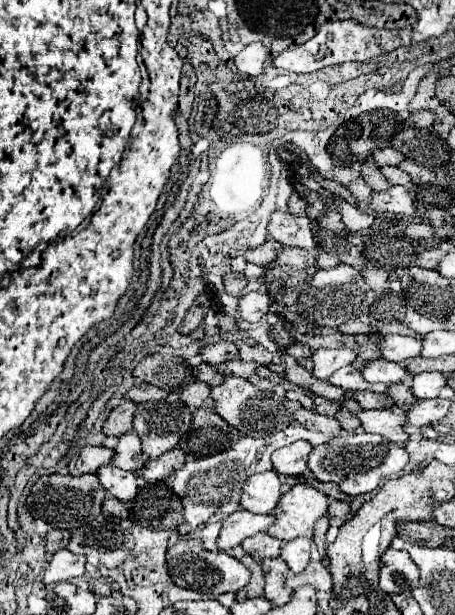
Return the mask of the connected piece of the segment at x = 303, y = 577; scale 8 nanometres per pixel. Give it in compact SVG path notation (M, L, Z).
M317 560L309 562L309 566L307 566L303 572L293 574L291 578L287 576L287 586L289 586L289 588L295 590L295 588L299 588L299 586L303 586L303 584L311 584L313 588L325 590L325 592L329 592L329 590L333 588L329 570L327 570L321 562L317 562Z

